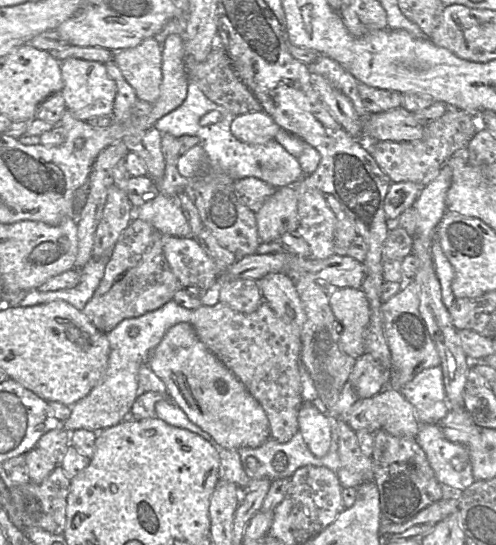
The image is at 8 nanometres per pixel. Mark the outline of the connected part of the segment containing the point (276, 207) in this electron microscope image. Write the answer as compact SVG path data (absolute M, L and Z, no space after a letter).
M293 186L278 188L255 213L258 237L261 243L277 241L284 233L296 230L299 222L297 208L298 196L295 188Z

